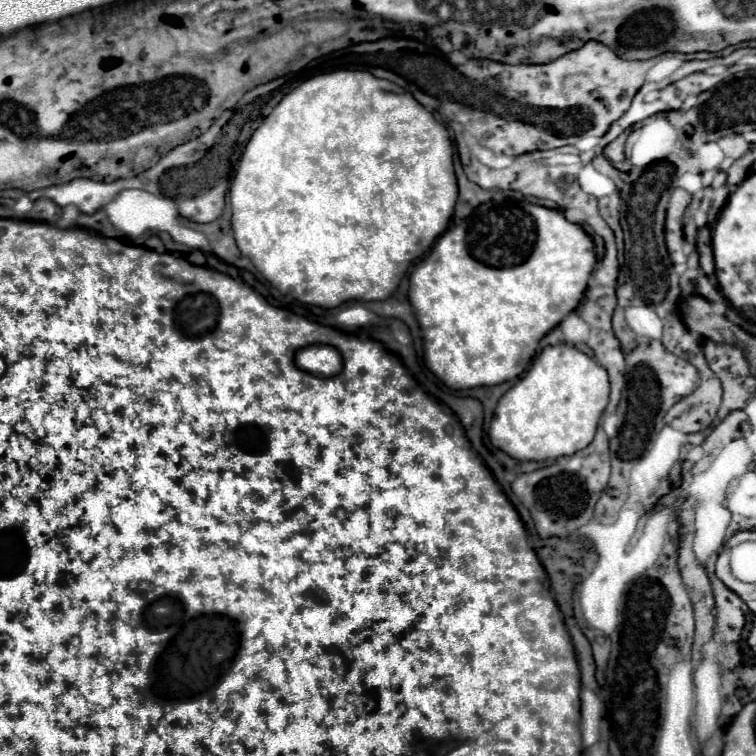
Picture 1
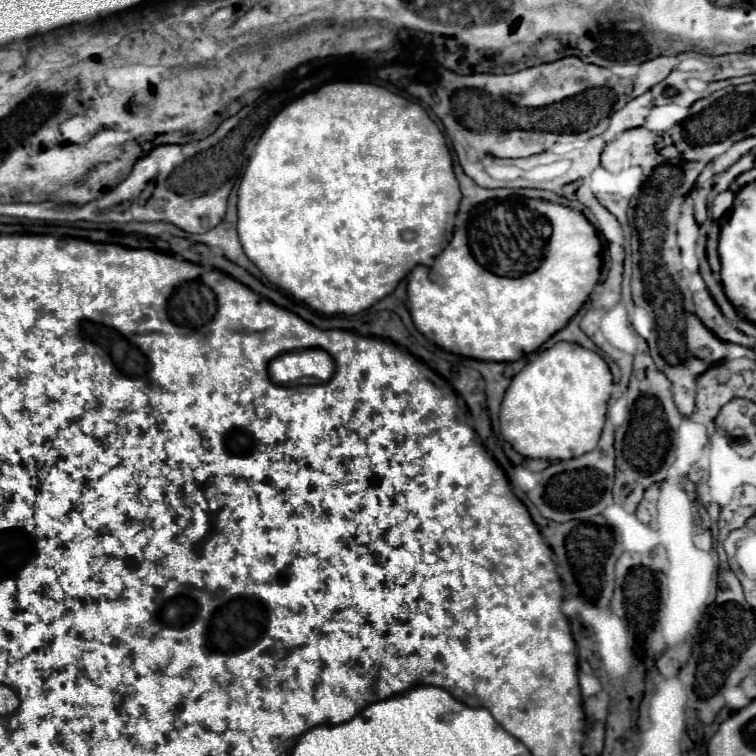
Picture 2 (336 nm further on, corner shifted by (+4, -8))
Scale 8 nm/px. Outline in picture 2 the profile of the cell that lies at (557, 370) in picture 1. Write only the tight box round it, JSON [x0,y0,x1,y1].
[500,341,612,461]

